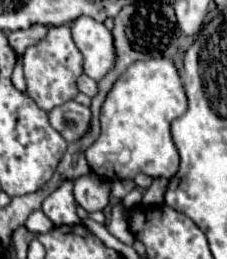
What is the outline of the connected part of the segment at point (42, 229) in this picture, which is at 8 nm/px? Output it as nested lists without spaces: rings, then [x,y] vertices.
[[[34,211],[30,215],[30,219],[26,221],[26,229],[34,235],[40,235],[40,233],[48,233],[52,229],[52,223],[50,223],[50,219],[46,219],[46,215],[42,211]]]

